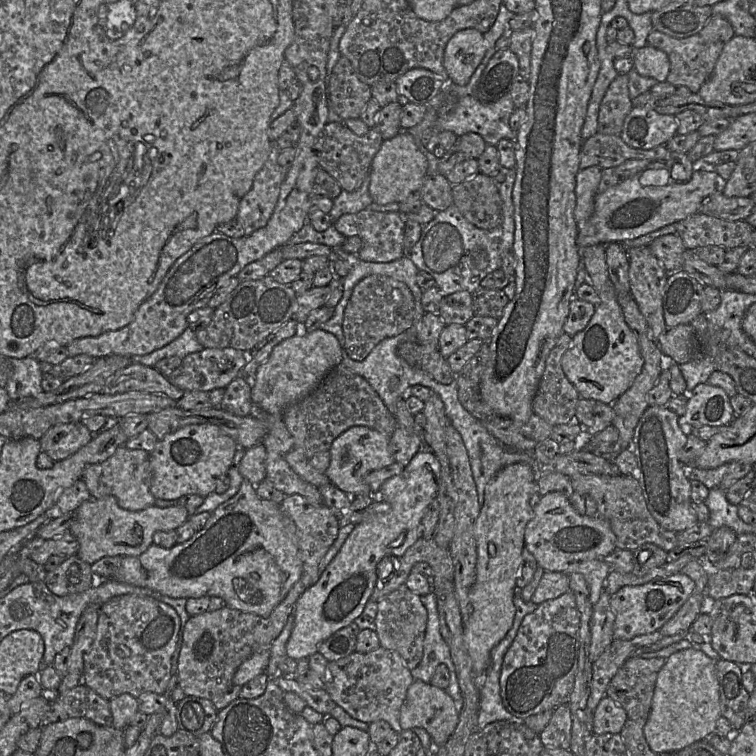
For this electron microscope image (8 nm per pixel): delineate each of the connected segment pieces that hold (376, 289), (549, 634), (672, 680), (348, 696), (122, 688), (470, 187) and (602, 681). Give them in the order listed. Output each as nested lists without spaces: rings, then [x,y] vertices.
[[[383,275],[363,278],[355,285],[344,310],[342,329],[348,356],[355,361],[364,360],[383,339],[409,329],[413,316],[414,298],[404,282]]]
[[[567,593],[547,600],[526,615],[517,631],[515,639],[503,658],[500,675],[500,695],[507,711],[517,719],[554,709],[567,701],[574,685],[579,656],[580,613],[576,607],[575,595]]]
[[[695,648],[670,655],[657,675],[650,713],[643,728],[650,749],[657,755],[675,754],[714,734],[720,716],[715,662]]]
[[[380,646],[366,653],[354,651],[347,657],[329,661],[324,689],[331,699],[354,719],[367,724],[384,720],[390,724],[393,731],[400,734],[400,709],[413,681],[412,673],[400,655]]]
[[[134,594],[111,598],[99,608],[95,638],[85,656],[83,683],[107,700],[123,693],[135,698],[148,692],[165,693],[179,629],[179,615],[164,602]]]
[[[478,173],[453,185],[453,204],[474,226],[491,230],[502,221],[502,199],[494,177]]]
[[[658,630],[650,634],[636,636],[630,640],[613,640],[592,664],[591,687],[587,700],[587,708],[591,712],[591,728],[593,712],[601,699],[605,697],[609,682],[619,668],[639,652],[639,649],[652,645],[662,638],[663,636]]]

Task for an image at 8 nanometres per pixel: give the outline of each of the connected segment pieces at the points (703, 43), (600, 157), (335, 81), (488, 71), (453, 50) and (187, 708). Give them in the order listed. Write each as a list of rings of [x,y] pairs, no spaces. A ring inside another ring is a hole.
[[[712,15],[703,29],[692,36],[674,38],[653,29],[648,35],[647,43],[668,55],[670,70],[666,82],[674,86],[685,86],[692,93],[698,93],[701,86],[711,76],[724,46],[734,36],[734,29],[725,17]]]
[[[597,132],[583,141],[580,152],[580,169],[598,166],[602,170],[616,167],[626,160],[647,159],[651,162],[665,162],[670,157],[666,146],[649,150],[635,149],[627,145],[619,135]]]
[[[344,56],[332,70],[329,93],[335,112],[343,120],[360,118],[372,99],[371,87],[358,78],[351,62]]]
[[[509,48],[498,50],[490,59],[477,85],[477,99],[492,103],[509,94],[519,74],[519,61]]]
[[[468,28],[456,32],[448,41],[443,57],[443,65],[451,82],[466,85],[487,51],[483,34]]]
[[[186,696],[177,703],[176,719],[178,729],[199,737],[211,730],[218,712],[212,700]]]

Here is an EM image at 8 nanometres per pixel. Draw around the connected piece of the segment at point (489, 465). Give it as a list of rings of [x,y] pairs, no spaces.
[[[456,375],[455,379],[450,384],[441,384],[432,379],[430,382],[426,382],[426,387],[429,388],[432,393],[437,394],[441,398],[444,404],[445,415],[448,421],[461,435],[462,441],[468,454],[480,506],[484,502],[484,491],[486,485],[502,468],[508,465],[516,463],[528,464],[534,471],[535,481],[537,482],[538,478],[543,473],[540,472],[539,463],[534,459],[531,452],[522,452],[505,447],[487,431],[482,422],[474,418],[462,406],[458,398],[458,382]]]

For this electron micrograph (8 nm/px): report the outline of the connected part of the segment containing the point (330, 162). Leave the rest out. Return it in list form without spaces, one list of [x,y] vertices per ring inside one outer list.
[[[328,122],[323,131],[319,168],[324,169],[340,185],[342,190],[352,192],[358,189],[369,174],[374,156],[379,151],[384,139],[374,126],[365,135],[356,135],[343,123]]]

